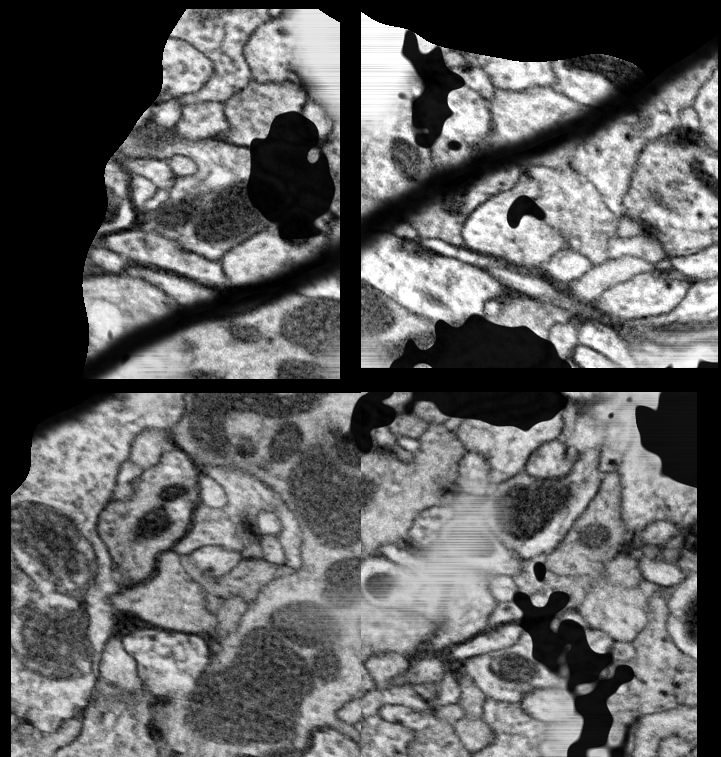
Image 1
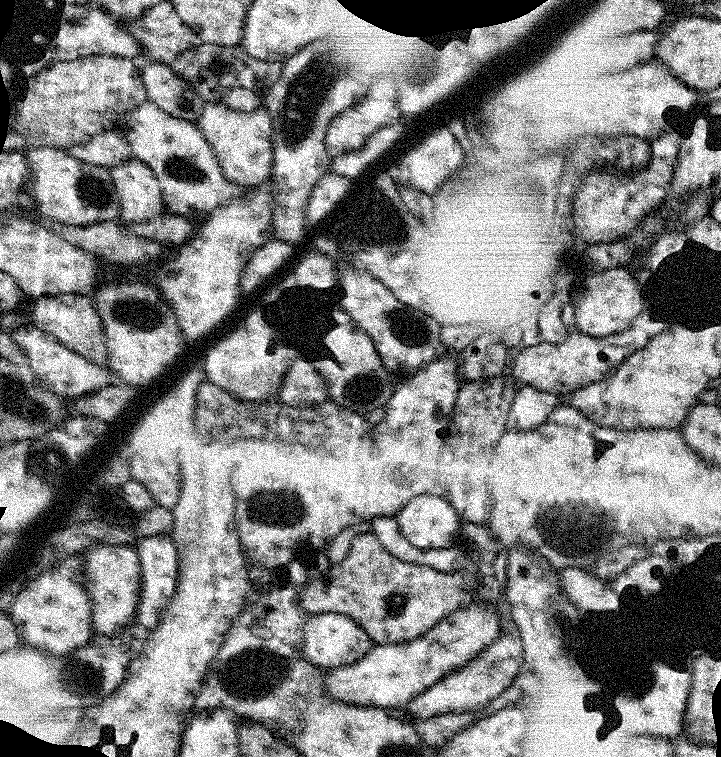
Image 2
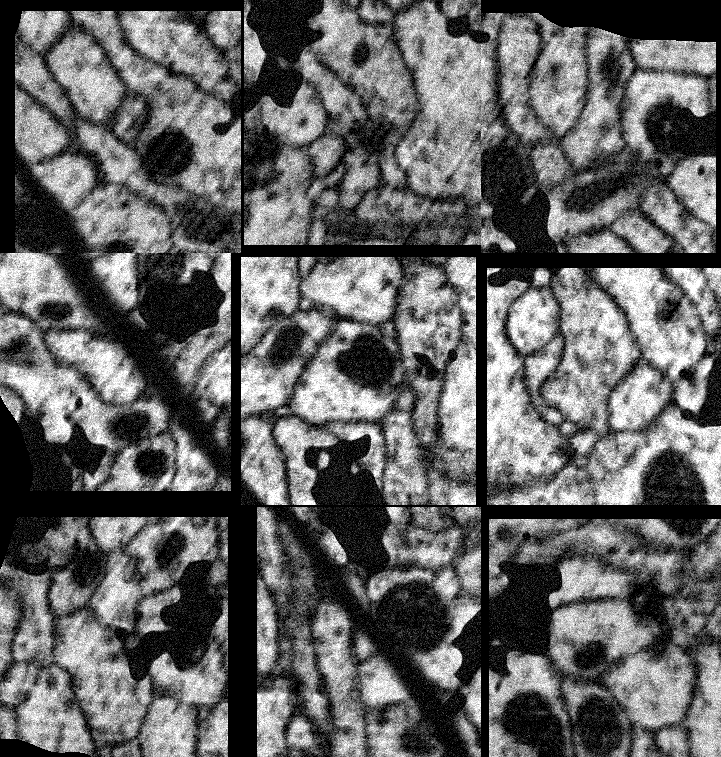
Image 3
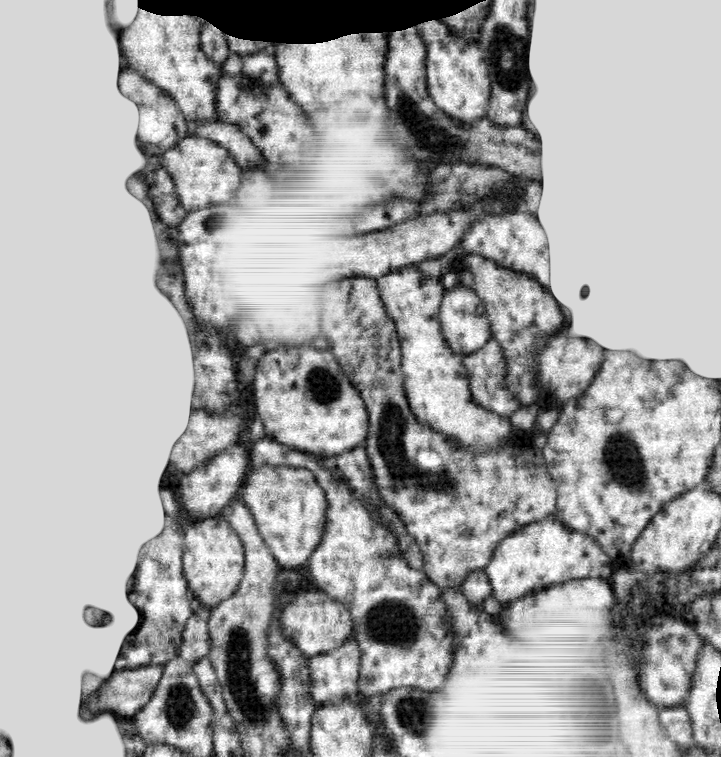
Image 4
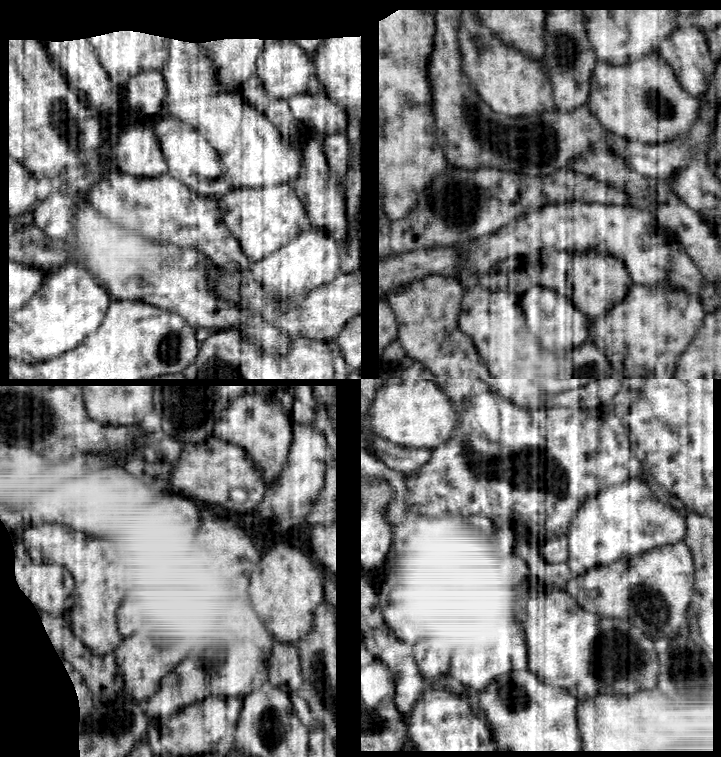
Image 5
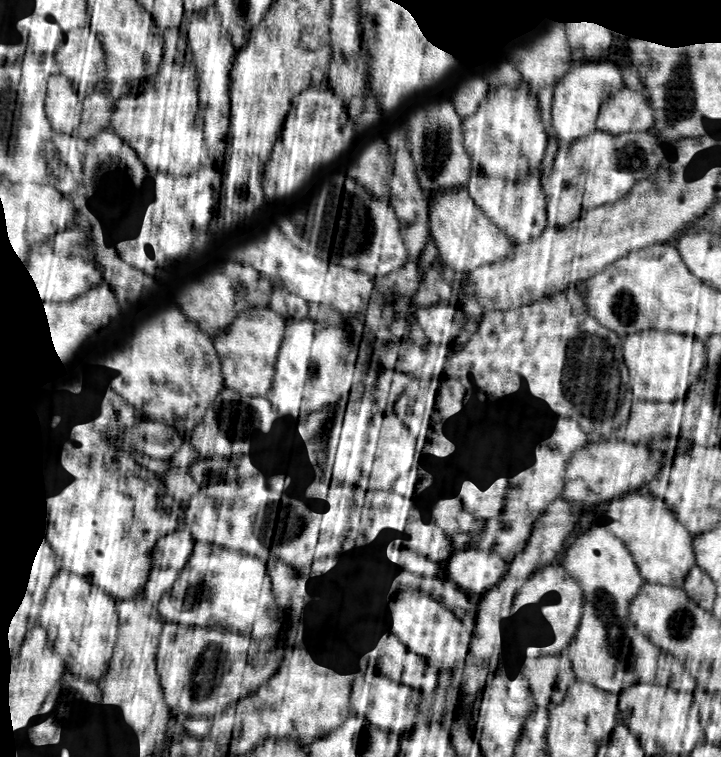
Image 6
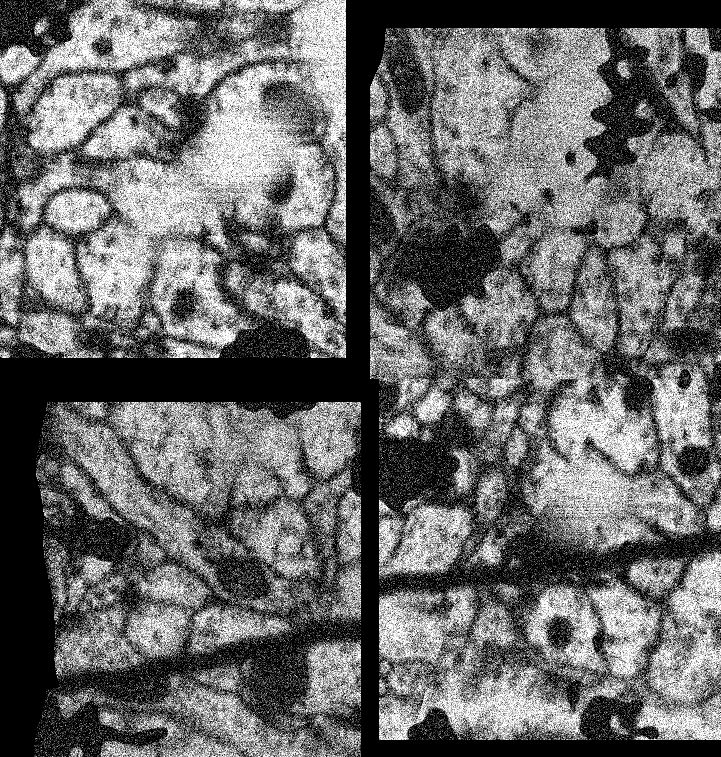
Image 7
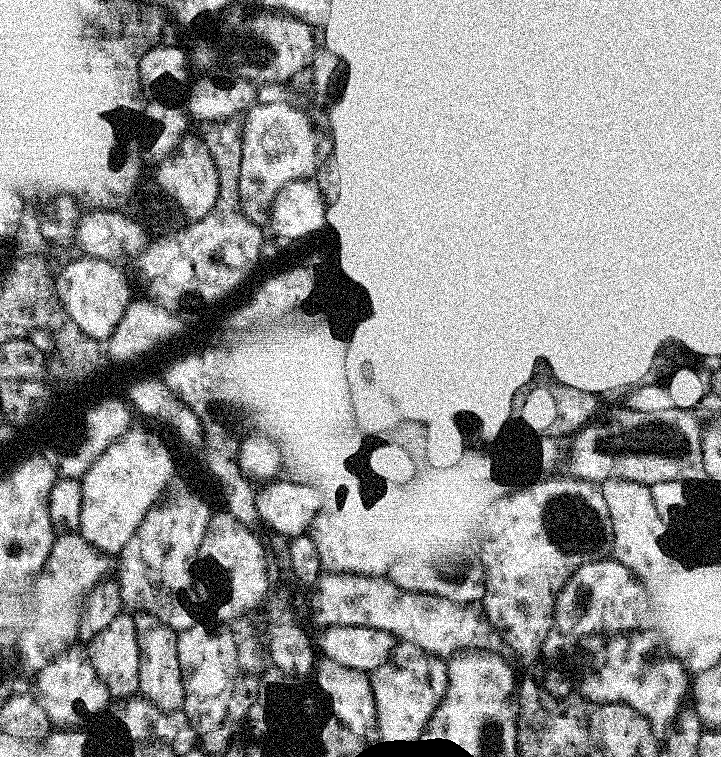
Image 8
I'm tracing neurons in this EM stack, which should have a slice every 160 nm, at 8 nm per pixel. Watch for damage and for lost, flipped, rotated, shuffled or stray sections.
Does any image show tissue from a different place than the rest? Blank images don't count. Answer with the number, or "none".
1

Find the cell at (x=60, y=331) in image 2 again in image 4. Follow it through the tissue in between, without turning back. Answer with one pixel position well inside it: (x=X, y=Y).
(x=334, y=675)

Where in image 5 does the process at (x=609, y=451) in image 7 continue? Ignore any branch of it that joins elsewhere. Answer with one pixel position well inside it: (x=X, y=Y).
(x=514, y=84)

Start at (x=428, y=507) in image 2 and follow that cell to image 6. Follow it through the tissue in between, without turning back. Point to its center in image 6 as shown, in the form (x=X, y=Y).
(x=245, y=355)

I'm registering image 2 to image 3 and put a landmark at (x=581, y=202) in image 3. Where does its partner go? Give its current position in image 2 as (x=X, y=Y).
(x=544, y=601)

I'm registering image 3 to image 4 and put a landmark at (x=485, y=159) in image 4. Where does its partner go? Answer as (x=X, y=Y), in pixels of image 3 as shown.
(x=570, y=167)

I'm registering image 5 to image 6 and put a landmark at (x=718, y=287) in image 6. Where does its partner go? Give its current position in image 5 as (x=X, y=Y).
(x=83, y=349)

